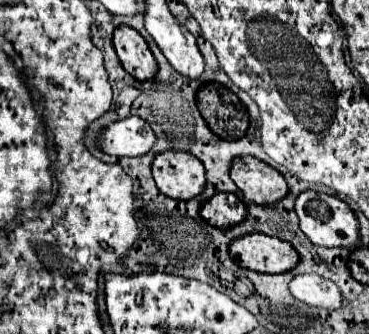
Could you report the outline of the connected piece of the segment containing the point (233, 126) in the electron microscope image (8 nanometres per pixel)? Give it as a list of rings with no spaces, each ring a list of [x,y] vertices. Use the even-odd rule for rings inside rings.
[[[216,81],[210,83],[208,93],[206,83],[200,85],[198,113],[206,121],[208,129],[226,141],[234,141],[236,137],[246,135],[246,129],[250,127],[250,113],[246,113],[246,105],[232,89]]]

